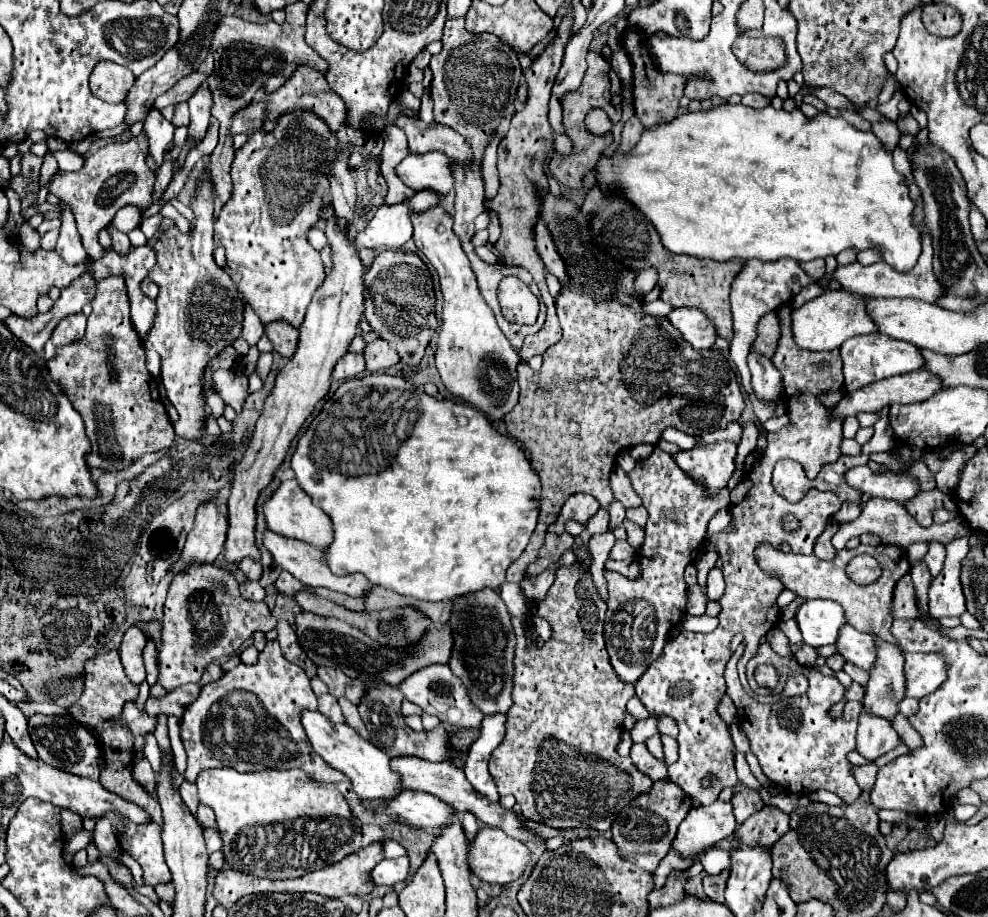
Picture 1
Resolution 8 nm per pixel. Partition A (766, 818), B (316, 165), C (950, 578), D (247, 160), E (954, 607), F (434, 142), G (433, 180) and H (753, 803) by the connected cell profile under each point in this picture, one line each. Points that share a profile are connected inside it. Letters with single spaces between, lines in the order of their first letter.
A
B D
C E
F
G
H

